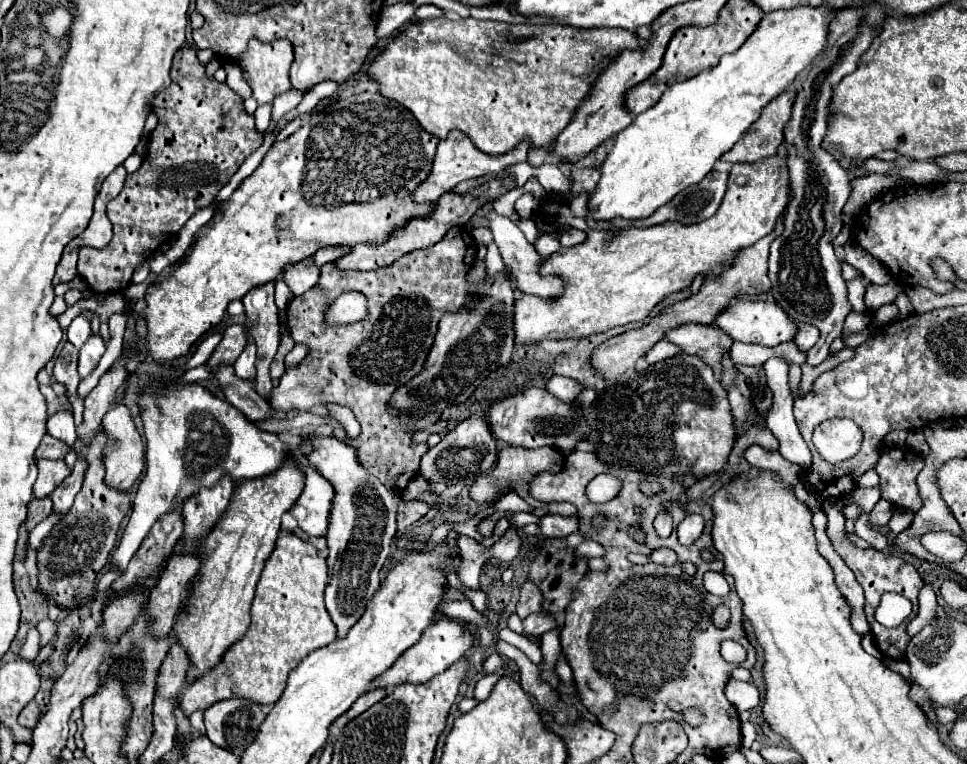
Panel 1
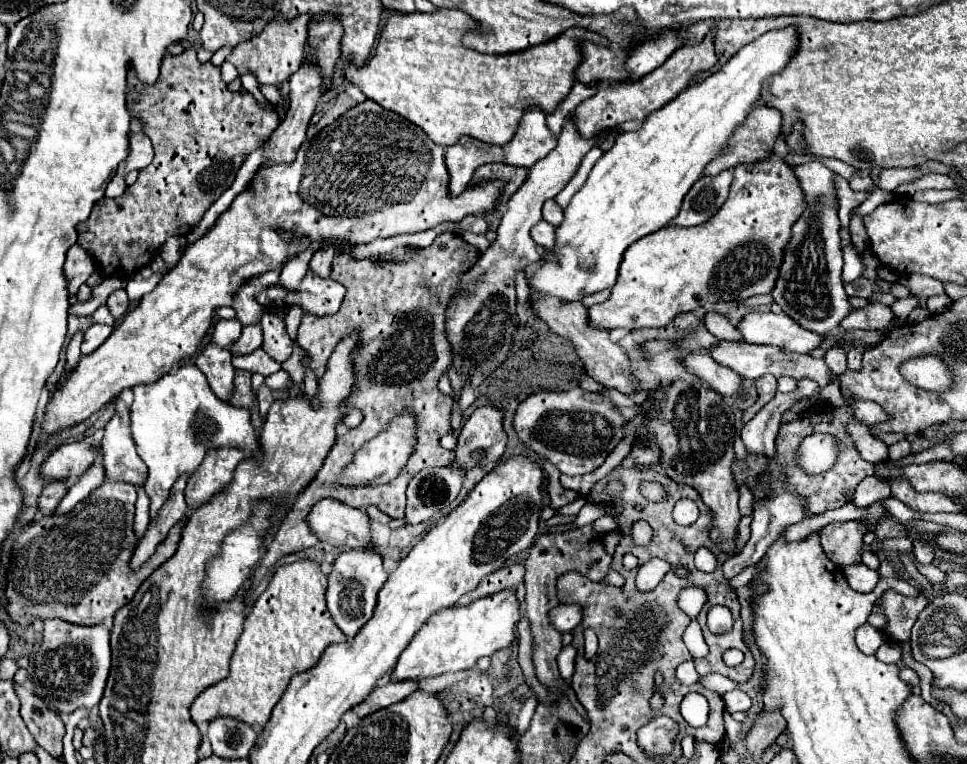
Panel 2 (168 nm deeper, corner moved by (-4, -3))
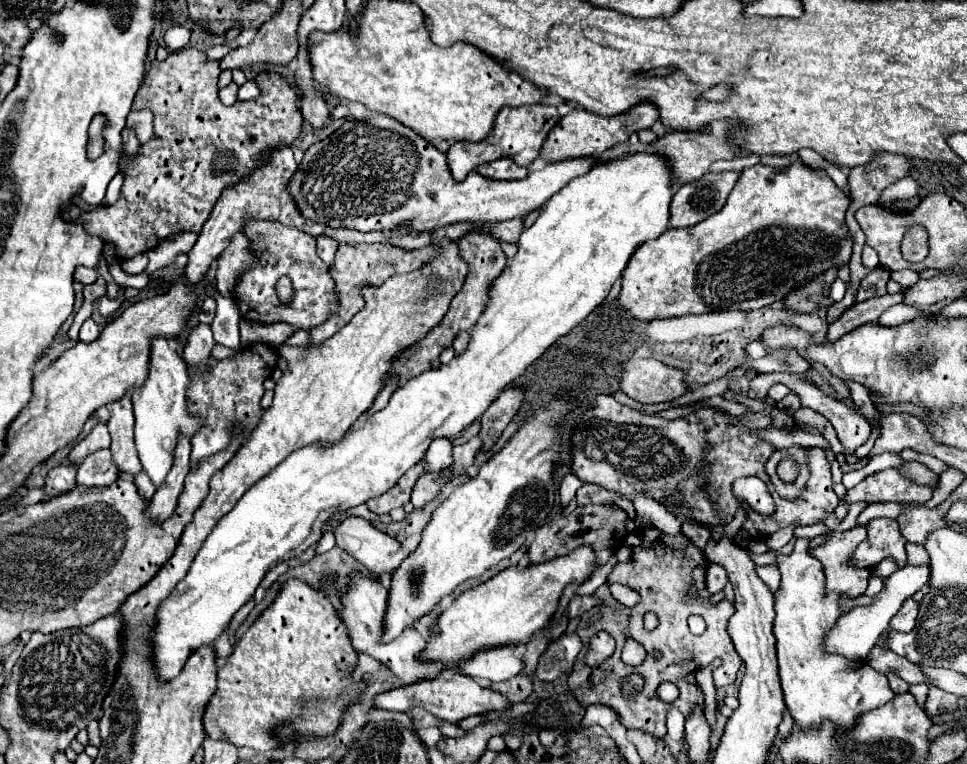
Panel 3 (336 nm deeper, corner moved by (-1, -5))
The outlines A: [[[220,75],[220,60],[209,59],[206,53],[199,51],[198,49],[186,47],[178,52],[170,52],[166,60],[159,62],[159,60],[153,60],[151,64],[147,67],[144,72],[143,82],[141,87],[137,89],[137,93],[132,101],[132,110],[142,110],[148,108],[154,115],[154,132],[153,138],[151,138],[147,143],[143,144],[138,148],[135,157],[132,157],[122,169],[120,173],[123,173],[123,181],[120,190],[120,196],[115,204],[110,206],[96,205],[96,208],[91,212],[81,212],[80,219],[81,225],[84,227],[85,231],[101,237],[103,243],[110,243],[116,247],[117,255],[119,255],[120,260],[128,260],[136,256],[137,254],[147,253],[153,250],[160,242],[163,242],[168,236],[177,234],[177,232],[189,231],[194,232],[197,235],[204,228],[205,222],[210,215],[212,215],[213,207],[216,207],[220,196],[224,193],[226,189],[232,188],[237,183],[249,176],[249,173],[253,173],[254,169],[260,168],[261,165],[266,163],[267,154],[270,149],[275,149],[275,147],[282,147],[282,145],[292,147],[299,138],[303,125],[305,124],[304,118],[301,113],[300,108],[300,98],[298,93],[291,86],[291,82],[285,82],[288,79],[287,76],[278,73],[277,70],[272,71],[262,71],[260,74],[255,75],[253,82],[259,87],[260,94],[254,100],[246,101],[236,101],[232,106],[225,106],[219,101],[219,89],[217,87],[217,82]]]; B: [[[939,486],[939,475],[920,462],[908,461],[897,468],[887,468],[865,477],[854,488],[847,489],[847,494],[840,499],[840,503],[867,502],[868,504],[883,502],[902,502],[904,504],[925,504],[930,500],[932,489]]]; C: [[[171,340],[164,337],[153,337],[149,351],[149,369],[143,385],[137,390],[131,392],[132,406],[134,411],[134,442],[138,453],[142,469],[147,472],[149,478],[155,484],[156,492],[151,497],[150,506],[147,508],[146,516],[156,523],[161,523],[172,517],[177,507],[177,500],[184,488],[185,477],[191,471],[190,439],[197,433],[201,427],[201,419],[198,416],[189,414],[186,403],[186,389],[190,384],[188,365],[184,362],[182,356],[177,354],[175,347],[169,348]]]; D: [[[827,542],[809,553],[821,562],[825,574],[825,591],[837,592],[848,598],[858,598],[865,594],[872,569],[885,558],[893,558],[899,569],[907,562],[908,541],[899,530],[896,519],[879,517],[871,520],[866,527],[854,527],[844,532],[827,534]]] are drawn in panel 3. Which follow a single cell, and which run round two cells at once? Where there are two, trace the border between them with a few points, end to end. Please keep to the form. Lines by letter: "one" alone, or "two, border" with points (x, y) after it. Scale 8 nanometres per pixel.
A: one
B: two, border (896, 468), (905, 478), (919, 486), (927, 486), (931, 490)
C: two, border (189, 439), (181, 434), (177, 438), (172, 452), (172, 464), (162, 482), (156, 487)
D: two, border (866, 527), (867, 533), (853, 549), (849, 561), (855, 567), (871, 570)

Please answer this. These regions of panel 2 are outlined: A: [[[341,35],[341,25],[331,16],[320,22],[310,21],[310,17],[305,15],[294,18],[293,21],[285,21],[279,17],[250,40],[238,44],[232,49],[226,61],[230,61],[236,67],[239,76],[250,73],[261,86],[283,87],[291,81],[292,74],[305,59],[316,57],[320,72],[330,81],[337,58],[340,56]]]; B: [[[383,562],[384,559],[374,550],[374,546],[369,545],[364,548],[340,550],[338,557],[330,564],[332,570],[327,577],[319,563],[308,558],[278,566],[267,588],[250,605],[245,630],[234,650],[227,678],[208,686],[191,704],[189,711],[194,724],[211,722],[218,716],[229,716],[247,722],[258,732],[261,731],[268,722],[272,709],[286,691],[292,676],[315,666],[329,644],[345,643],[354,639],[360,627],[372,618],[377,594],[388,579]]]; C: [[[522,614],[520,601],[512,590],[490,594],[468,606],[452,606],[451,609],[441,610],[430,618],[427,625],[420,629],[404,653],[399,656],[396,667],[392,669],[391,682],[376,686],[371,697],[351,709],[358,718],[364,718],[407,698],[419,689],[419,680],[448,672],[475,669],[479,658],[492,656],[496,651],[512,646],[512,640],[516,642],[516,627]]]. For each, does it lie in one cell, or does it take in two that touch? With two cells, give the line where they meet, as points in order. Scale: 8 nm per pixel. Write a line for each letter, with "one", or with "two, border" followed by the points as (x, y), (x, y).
A: two, border (310, 21), (307, 26), (304, 59)
B: two, border (327, 577), (324, 604), (332, 621), (346, 636), (347, 641)
C: two, border (417, 681), (415, 679), (403, 679), (391, 682)

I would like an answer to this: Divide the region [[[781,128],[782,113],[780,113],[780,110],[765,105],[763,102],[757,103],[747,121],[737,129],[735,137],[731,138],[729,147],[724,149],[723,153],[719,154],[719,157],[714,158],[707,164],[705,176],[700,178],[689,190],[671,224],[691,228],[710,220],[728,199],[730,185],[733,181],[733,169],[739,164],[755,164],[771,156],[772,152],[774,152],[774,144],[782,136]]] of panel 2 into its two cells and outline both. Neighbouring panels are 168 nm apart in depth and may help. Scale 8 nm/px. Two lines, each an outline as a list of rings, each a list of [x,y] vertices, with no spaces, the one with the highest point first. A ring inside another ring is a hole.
[[[763,102],[754,106],[752,113],[748,116],[744,125],[737,129],[735,137],[731,138],[731,143],[719,157],[711,160],[705,169],[705,175],[717,176],[720,172],[728,169],[734,169],[739,164],[755,164],[764,158],[771,156],[774,152],[774,144],[782,136],[782,113],[777,108],[765,105]]]
[[[733,169],[724,170],[717,176],[700,178],[687,193],[671,224],[691,228],[710,220],[728,199],[732,181]]]

